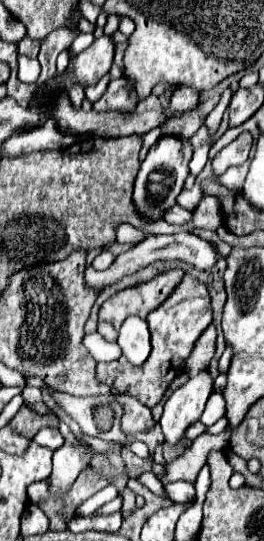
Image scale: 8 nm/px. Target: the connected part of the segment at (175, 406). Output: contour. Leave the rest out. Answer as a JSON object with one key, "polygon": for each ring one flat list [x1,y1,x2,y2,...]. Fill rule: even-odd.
{"polygon":[[201,370,201,374,191,376,169,396,159,420,167,444,177,444,185,430,199,420,211,392,213,378,209,376,209,370]]}

